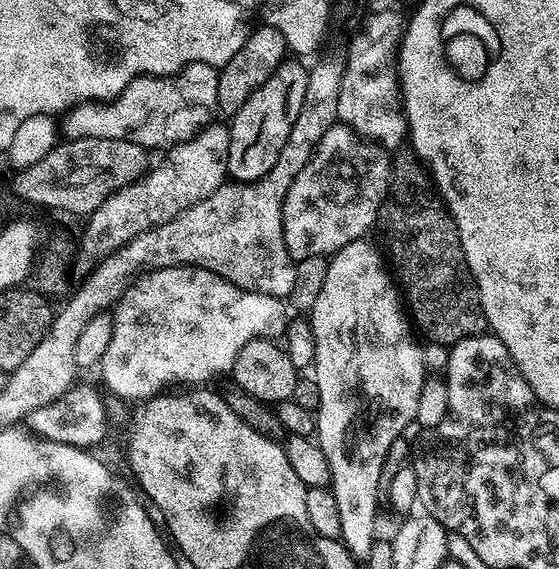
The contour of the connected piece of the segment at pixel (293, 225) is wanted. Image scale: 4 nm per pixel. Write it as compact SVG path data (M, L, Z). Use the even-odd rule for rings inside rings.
M349 126L330 127L326 136L316 145L316 153L302 168L291 185L284 201L284 239L294 260L320 258L338 253L346 244L365 237L372 225L377 225L380 208L388 197L388 184L392 181L392 164L389 151L355 134Z

